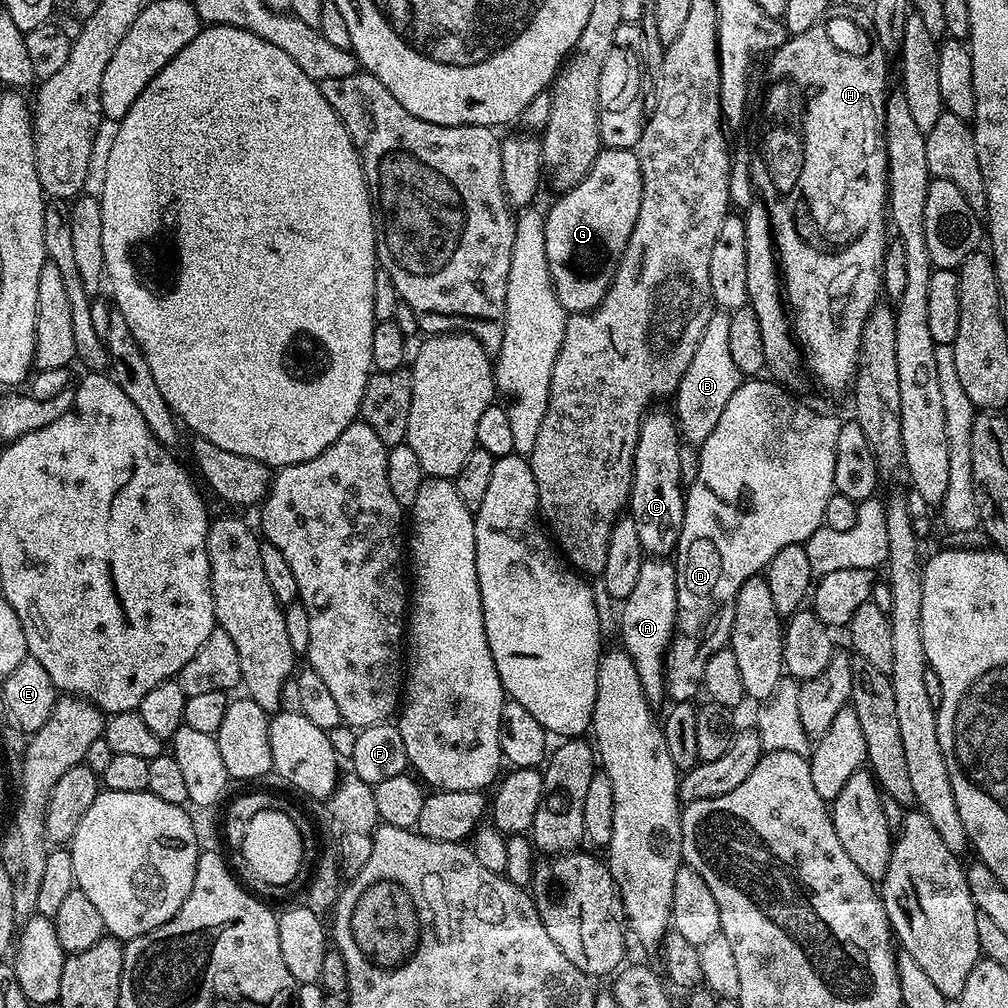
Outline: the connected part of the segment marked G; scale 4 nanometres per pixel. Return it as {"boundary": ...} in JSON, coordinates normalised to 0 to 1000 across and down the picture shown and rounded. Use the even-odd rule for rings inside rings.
{"boundary":[[[596,146],[589,165],[563,190],[557,190],[551,195],[548,207],[543,207],[540,215],[542,224],[542,260],[546,264],[546,276],[558,300],[561,311],[588,310],[603,291],[611,265],[615,262],[617,252],[629,232],[629,220],[633,220],[633,204],[637,204],[637,169],[633,153],[626,147],[607,148]]]}

